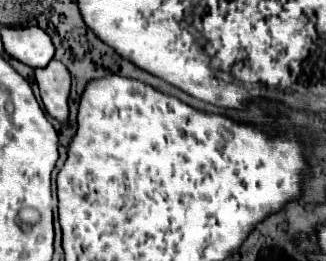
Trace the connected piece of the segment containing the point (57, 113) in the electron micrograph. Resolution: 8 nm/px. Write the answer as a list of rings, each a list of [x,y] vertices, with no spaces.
[[[52,59],[46,67],[36,69],[36,81],[46,113],[58,121],[68,119],[68,95],[70,95],[70,71],[58,59]]]

